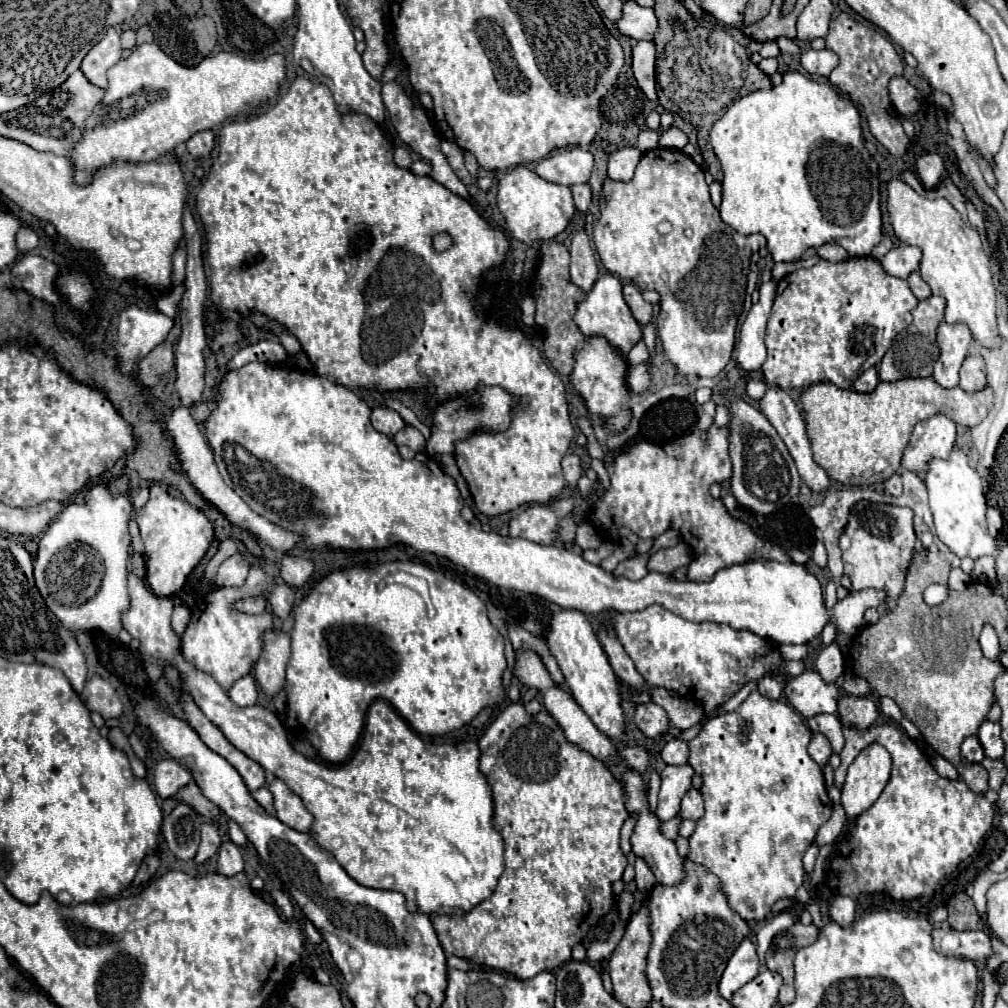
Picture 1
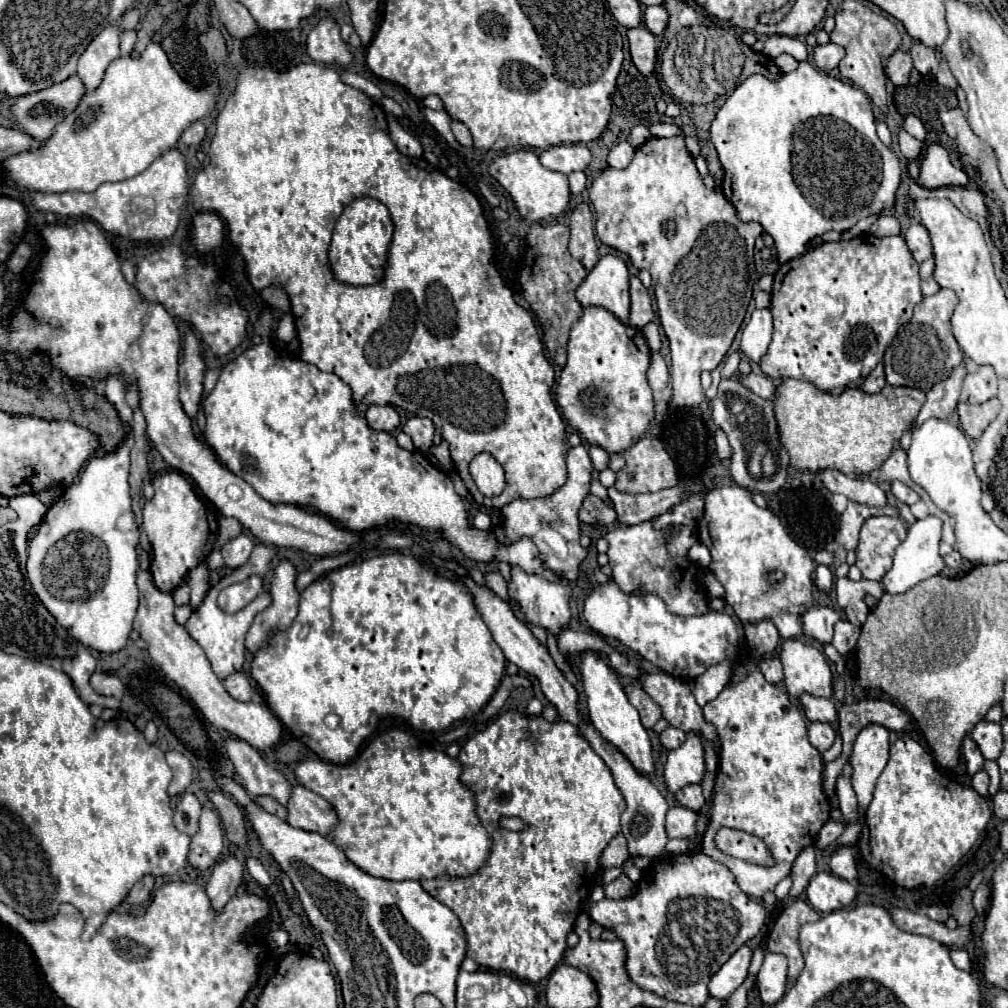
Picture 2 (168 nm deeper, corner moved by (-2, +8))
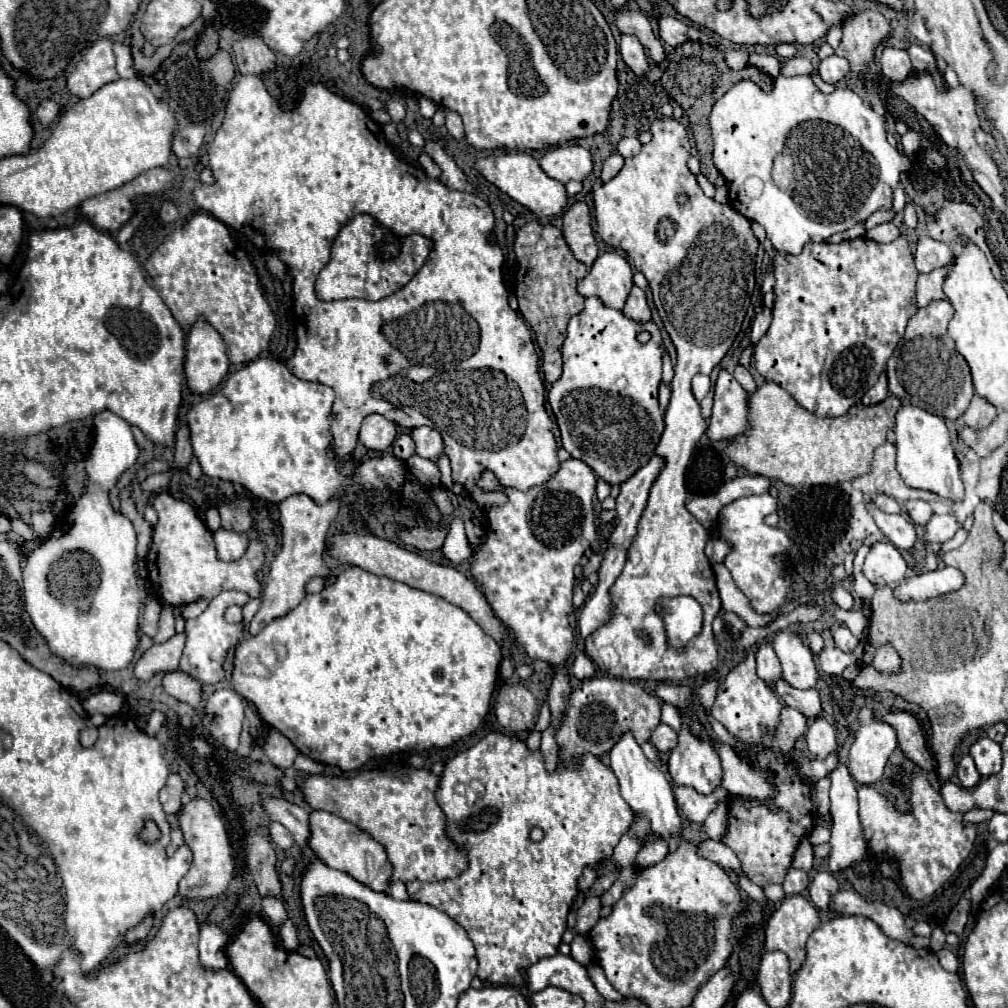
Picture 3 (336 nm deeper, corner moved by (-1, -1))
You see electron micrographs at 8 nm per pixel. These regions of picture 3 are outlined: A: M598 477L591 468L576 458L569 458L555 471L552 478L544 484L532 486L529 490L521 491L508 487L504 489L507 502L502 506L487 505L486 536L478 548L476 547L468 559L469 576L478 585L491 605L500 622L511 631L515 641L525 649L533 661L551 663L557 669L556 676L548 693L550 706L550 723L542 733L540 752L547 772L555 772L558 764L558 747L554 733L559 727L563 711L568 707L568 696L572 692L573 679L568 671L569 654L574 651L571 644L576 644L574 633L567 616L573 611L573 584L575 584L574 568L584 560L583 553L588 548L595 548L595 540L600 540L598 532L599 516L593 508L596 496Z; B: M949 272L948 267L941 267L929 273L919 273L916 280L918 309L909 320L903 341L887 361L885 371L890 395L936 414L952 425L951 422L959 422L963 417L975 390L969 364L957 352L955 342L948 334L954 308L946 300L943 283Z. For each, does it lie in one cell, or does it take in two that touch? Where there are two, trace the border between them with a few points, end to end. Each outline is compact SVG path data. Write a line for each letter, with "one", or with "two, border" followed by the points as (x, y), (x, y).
A: one
B: two, border (945, 299), (932, 299), (922, 307), (918, 307)

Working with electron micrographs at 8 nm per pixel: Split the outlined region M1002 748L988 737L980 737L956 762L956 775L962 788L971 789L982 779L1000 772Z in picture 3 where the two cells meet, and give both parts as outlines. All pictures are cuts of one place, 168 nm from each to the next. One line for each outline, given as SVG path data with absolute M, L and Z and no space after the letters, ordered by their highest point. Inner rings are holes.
M980 737L966 752L973 758L975 768L982 779L1001 771L1002 748L1000 743L988 737Z
M968 752L956 762L956 775L962 788L971 789L981 782L982 777L977 772L973 758Z

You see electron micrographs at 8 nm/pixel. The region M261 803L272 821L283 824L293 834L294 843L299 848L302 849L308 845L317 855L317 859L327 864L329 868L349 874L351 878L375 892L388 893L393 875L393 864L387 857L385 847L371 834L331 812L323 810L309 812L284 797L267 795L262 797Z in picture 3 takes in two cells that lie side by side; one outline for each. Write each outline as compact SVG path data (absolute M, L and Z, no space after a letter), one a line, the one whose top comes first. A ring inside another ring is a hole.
M265 796L261 799L262 807L272 821L283 824L291 834L299 848L308 845L311 836L310 812L280 796Z
M323 810L310 812L310 829L311 836L308 846L315 852L317 859L331 869L349 874L351 878L375 892L388 893L393 875L393 864L387 857L385 847L377 842L371 834L361 830L355 824Z

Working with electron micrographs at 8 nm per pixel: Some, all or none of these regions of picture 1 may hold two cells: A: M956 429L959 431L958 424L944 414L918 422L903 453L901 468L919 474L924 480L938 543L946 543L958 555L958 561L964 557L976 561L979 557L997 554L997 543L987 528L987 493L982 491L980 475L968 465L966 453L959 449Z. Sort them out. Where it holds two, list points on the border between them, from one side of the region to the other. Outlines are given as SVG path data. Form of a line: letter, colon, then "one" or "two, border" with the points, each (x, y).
A: two, border (957, 445), (945, 458), (933, 457), (927, 463), (922, 476)

